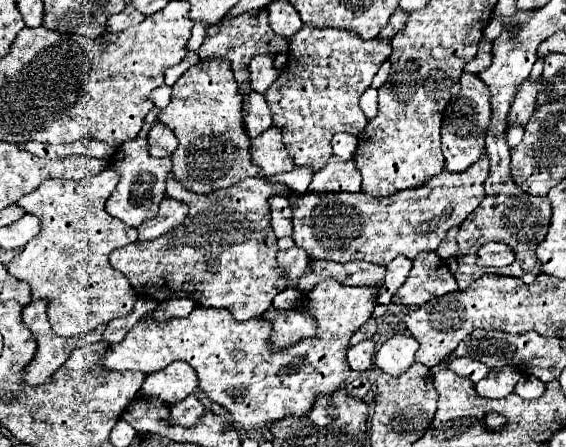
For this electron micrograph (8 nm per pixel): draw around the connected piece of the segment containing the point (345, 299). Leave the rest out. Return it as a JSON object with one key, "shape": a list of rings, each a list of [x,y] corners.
{"shape":[[[323,280],[305,298],[309,306],[297,306],[297,308],[311,312],[315,316],[317,336],[309,340],[301,340],[299,344],[287,350],[271,352],[271,346],[269,346],[271,322],[267,322],[265,318],[251,318],[251,320],[239,322],[225,308],[195,306],[193,314],[189,314],[187,318],[171,318],[171,322],[151,322],[151,324],[137,322],[119,344],[109,346],[103,358],[99,358],[99,364],[115,372],[133,370],[133,372],[151,374],[151,372],[163,370],[173,360],[185,360],[193,366],[193,370],[199,376],[199,390],[205,392],[209,400],[229,410],[235,428],[261,430],[265,422],[271,424],[285,416],[307,414],[313,408],[317,394],[333,394],[337,388],[345,386],[345,380],[351,374],[351,368],[347,366],[347,348],[349,348],[351,334],[355,334],[355,330],[359,330],[359,326],[363,326],[371,318],[371,312],[375,306],[375,290],[363,288],[363,286],[347,288],[335,280]]]}

